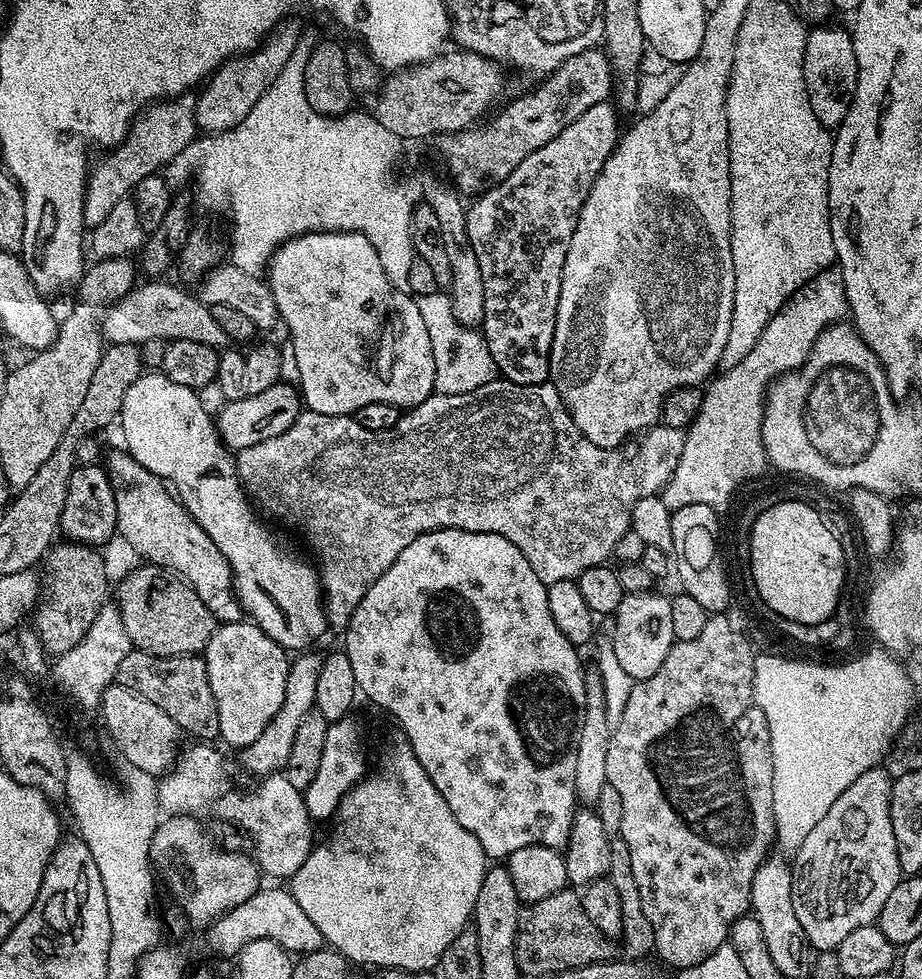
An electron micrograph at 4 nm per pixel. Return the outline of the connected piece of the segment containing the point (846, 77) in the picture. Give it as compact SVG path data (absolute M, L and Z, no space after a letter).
M816 26L808 33L804 55L804 77L810 110L823 128L835 130L846 118L858 82L858 62L854 58L851 31L833 26Z

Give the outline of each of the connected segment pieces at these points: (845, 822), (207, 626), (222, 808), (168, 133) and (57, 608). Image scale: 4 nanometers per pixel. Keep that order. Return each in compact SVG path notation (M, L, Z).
M877 766L858 775L830 806L826 816L807 834L801 848L794 853L792 868L792 905L794 918L813 949L821 952L836 950L844 938L858 927L875 925L886 898L902 878L898 862L898 848L894 838L894 824L890 822L890 798L893 777L884 766Z
M147 562L139 565L120 585L115 585L114 600L122 614L126 634L130 634L133 649L155 656L195 656L215 634L218 621L198 598L192 585L182 576Z
M196 742L191 746L193 748L185 756L183 753L179 763L159 777L156 797L160 799L161 809L168 816L194 816L201 822L208 822L211 816L217 816L220 820L233 820L241 824L252 839L251 851L261 873L265 877L291 878L314 848L314 821L306 810L303 791L290 786L284 774L273 774L263 777L257 788L239 792L232 788L224 756L218 749L212 748L216 746L208 742Z
M185 94L170 100L150 104L141 115L133 120L128 137L111 149L105 155L108 157L97 168L95 165L91 169L88 186L84 189L84 223L89 229L97 228L102 222L106 222L110 210L114 210L114 206L118 206L118 202L129 199L130 193L138 186L138 182L142 182L142 178L150 178L163 173L167 169L168 163L174 158L178 158L178 154L182 154L182 150L186 150L186 146L190 146L190 142L197 139L198 127L195 108L193 97Z
M66 540L63 543L49 549L44 562L46 574L42 580L45 588L32 616L36 620L34 630L40 636L45 653L53 657L69 652L85 637L110 594L108 570L98 553L101 551L91 545L77 544L76 541Z

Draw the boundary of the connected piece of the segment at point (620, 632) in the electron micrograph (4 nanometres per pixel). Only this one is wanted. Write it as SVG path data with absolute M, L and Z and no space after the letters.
M656 590L640 592L636 596L625 594L614 613L616 625L613 626L612 633L610 633L612 649L614 654L618 654L618 662L626 669L626 674L630 674L633 682L650 678L650 674L654 674L658 670L658 666L662 666L662 662L666 662L666 654L670 654L674 643L674 625L670 619L672 602L667 595L659 596L658 592Z

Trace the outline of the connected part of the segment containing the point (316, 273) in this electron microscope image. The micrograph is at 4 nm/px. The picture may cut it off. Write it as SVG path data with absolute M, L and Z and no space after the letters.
M308 232L305 236L295 236L293 240L287 240L272 255L266 269L266 281L274 296L274 302L277 303L283 327L288 327L288 336L292 339L292 356L296 359L296 372L300 375L298 391L307 411L331 416L352 416L362 406L370 406L370 402L386 402L395 404L401 410L407 410L433 395L436 387L434 350L430 346L426 322L422 322L420 304L408 292L395 288L390 278L386 278L386 270L382 270L378 250L374 250L374 246L361 232Z

